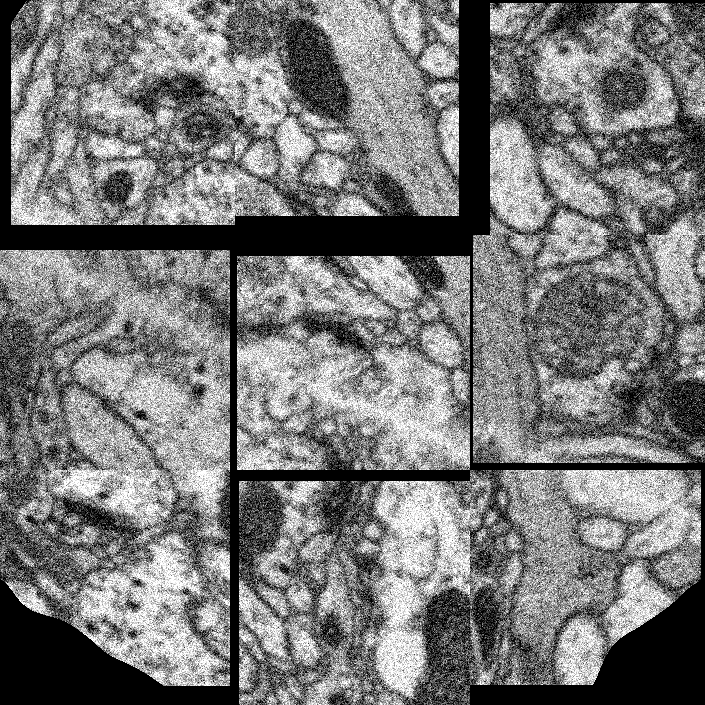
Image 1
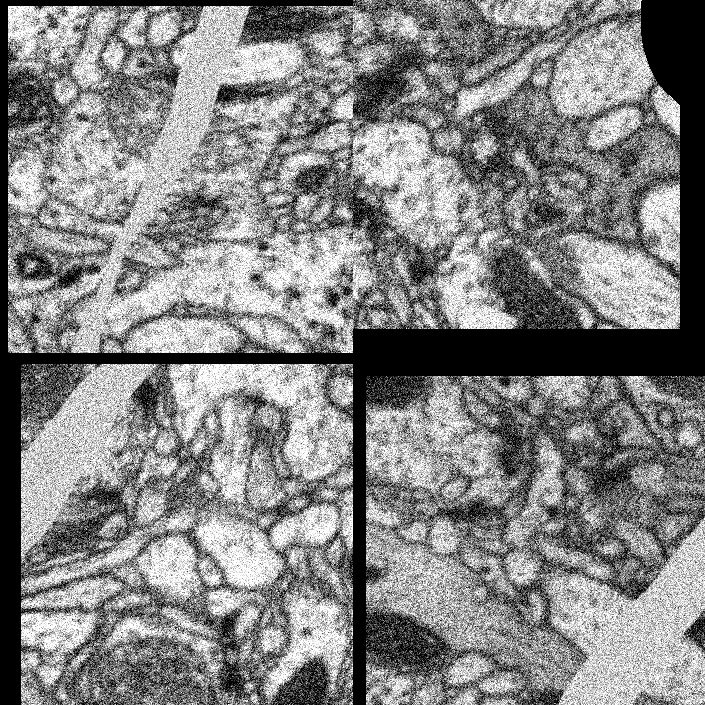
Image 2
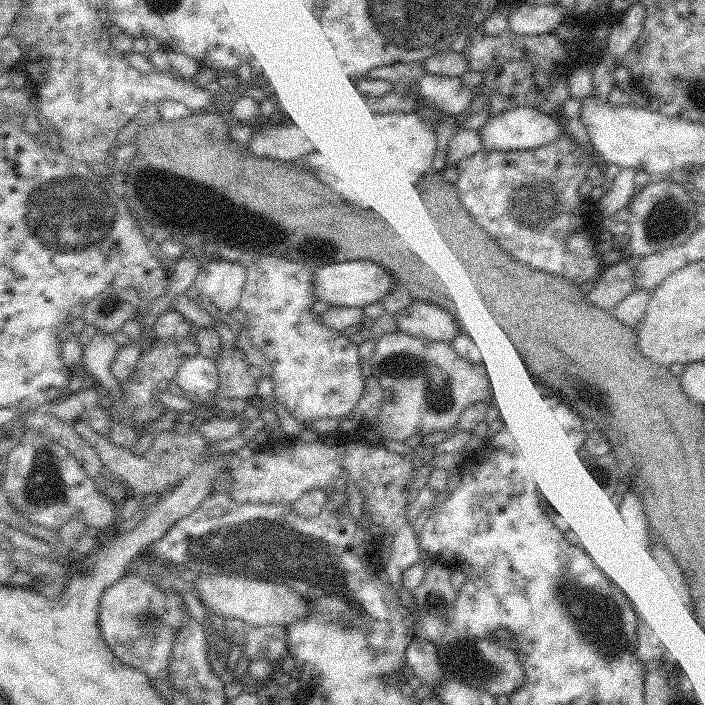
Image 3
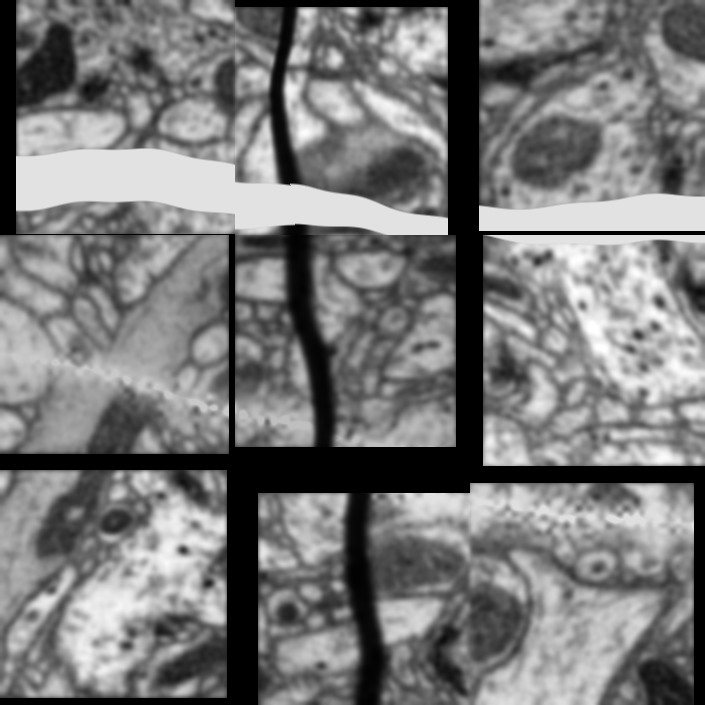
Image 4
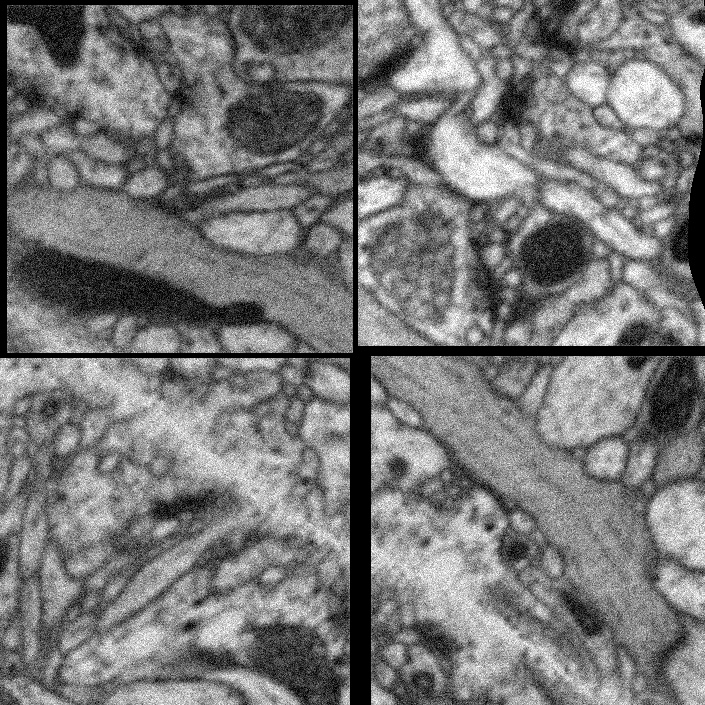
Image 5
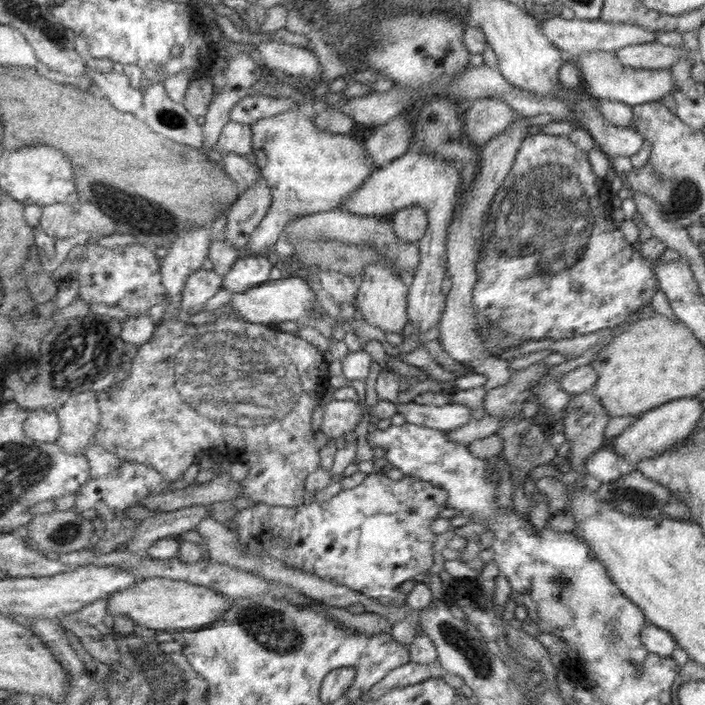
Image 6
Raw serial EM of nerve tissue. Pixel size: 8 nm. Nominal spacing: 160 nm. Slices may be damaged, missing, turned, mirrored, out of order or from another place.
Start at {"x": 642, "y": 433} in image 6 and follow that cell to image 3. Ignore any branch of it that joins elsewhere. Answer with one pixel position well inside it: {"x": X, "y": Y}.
{"x": 704, "y": 382}

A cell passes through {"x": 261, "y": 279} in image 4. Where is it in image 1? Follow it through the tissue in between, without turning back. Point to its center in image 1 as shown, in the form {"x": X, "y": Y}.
{"x": 390, "y": 279}

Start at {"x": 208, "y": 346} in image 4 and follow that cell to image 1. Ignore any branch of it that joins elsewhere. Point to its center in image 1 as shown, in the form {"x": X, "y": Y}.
{"x": 438, "y": 341}

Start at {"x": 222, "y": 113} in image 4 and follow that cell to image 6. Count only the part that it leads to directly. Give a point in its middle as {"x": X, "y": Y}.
{"x": 411, "y": 179}

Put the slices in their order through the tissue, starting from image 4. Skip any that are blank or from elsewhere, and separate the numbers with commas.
4, 3, 5, 1, 2, 6

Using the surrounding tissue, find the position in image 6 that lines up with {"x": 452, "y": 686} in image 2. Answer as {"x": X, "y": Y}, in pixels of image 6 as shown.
{"x": 207, "y": 263}

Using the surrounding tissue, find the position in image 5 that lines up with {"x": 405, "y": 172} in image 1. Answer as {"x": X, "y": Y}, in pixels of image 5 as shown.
{"x": 196, "y": 280}

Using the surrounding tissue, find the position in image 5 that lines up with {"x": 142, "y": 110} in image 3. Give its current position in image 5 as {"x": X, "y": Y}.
{"x": 43, "y": 190}

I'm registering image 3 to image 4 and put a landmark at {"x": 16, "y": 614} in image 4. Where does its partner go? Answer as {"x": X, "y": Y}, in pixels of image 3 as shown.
{"x": 682, "y": 577}

